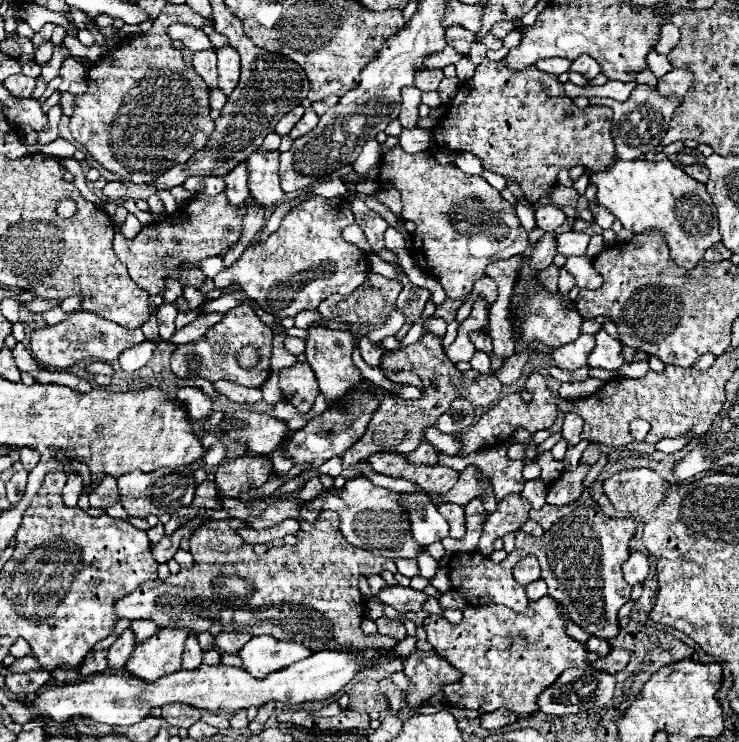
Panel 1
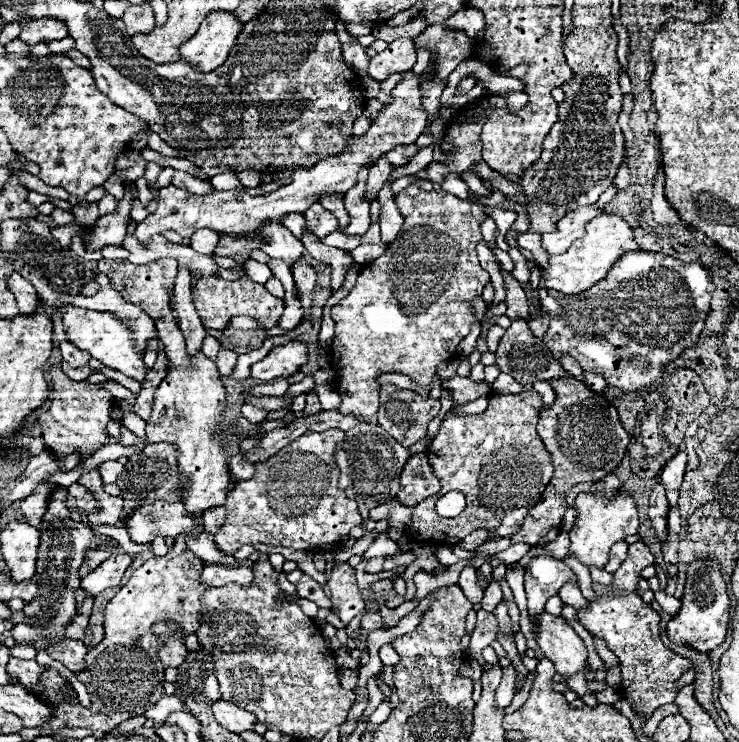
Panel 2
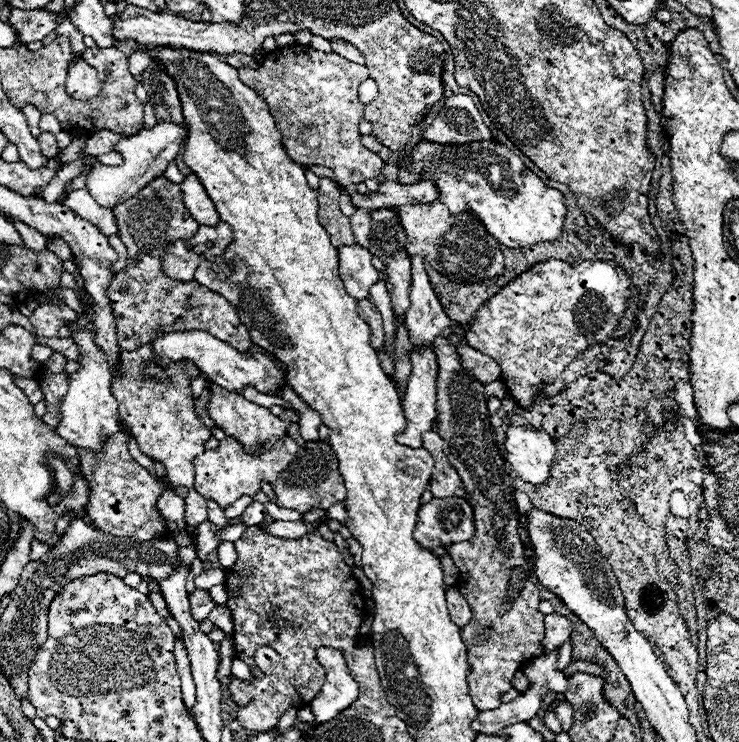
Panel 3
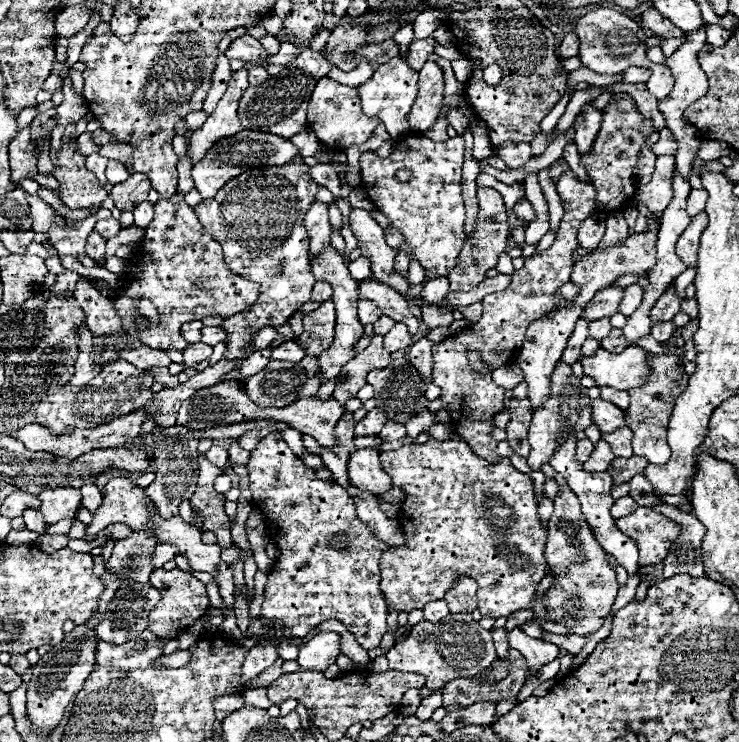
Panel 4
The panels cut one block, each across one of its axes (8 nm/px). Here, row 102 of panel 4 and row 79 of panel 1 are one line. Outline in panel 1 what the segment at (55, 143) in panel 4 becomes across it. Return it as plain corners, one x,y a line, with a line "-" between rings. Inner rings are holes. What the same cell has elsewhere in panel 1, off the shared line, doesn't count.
64,58
64,60
62,60
62,68
60,68
60,78
62,78
60,92
68,90
68,86
70,86
72,82
84,80
86,74
88,74
88,70
86,70
84,64
80,64
80,62
74,60
74,58

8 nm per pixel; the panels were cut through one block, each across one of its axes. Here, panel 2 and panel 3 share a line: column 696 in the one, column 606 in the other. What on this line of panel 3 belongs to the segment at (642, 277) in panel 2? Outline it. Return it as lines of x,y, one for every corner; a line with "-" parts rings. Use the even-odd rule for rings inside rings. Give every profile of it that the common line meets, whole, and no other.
562,260
538,262
478,308
474,322
464,334
464,338
468,346
494,358
502,366
500,380
506,384
510,396
518,400
520,406
528,408
534,402
542,382
556,380
578,352
590,348
592,344
606,342
612,336
614,328
618,326
618,320
626,310
628,296
630,278
624,274
622,268
610,262
586,260
576,268
568,266

